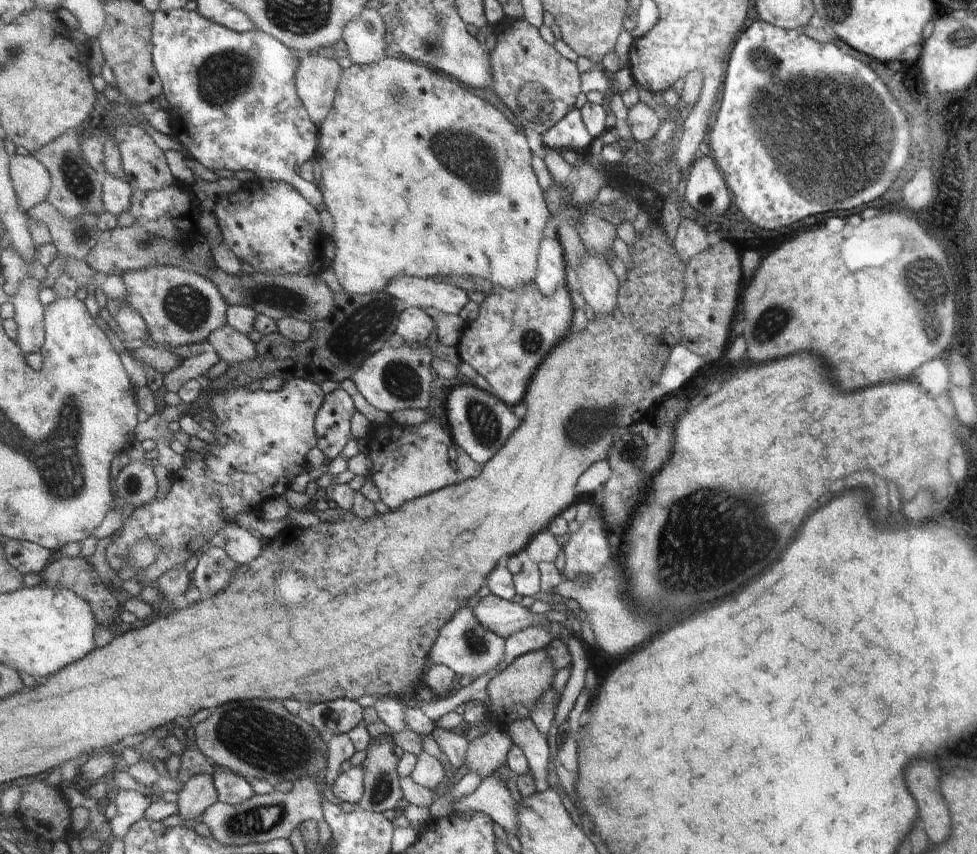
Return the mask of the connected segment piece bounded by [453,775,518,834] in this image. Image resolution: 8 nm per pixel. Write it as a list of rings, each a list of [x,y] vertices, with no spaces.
[[[497,775],[483,779],[482,785],[471,796],[454,803],[453,810],[455,812],[481,811],[488,814],[505,830],[517,834],[518,810],[516,804],[512,792]]]

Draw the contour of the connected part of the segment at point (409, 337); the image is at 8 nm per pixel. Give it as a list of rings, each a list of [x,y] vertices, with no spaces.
[[[407,307],[399,316],[395,335],[411,346],[424,345],[436,322],[419,307]]]

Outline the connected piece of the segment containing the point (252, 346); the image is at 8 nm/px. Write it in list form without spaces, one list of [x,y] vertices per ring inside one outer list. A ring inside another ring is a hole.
[[[227,324],[217,329],[207,340],[228,365],[255,358],[258,353],[256,342],[247,338],[246,334]]]

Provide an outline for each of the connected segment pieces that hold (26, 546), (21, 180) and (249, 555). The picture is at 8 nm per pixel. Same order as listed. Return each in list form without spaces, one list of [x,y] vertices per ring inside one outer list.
[[[8,539],[4,541],[7,560],[24,575],[44,573],[56,553],[31,541]]]
[[[32,154],[10,156],[10,173],[18,194],[19,208],[25,213],[48,200],[52,178],[47,167]]]
[[[229,525],[218,532],[211,540],[211,545],[223,547],[240,565],[251,564],[262,553],[261,542],[247,529],[238,525]]]

